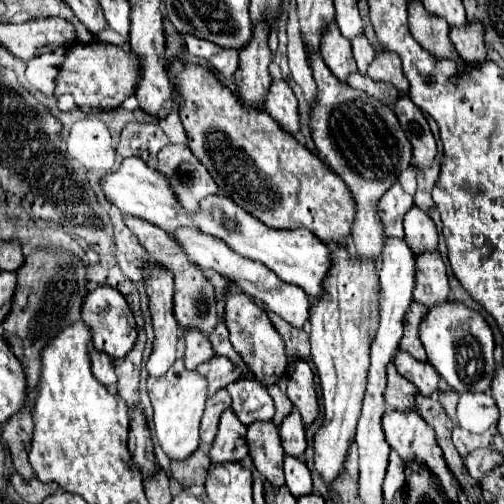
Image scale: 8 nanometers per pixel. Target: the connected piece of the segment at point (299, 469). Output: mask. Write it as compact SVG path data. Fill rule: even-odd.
M286 456L284 474L286 474L286 486L294 498L300 498L300 496L312 492L312 474L300 458Z

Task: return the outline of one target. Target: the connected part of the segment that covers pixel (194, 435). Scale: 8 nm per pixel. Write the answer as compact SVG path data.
M178 358L162 378L148 380L148 394L154 406L154 434L160 448L174 462L186 460L200 448L198 426L206 402L206 378L198 372L186 370L184 362Z

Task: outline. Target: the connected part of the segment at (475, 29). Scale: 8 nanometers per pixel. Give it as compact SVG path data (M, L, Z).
M464 24L460 28L450 28L450 38L454 48L462 56L462 60L470 66L484 64L488 60L488 52L484 46L484 28L482 24Z

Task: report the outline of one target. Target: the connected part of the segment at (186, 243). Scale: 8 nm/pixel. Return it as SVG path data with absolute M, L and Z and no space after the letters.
M178 228L174 232L176 242L180 244L180 248L184 248L186 256L192 260L192 264L196 264L198 268L204 270L216 270L218 274L222 274L224 278L228 278L230 282L234 282L240 290L252 294L252 298L260 304L268 304L270 310L274 310L278 316L282 316L288 324L296 326L296 328L304 328L304 324L310 318L310 298L302 292L302 288L296 288L292 284L286 284L284 280L280 280L272 270L268 270L264 264L248 260L236 252L232 252L224 242L216 240L214 236L208 236L196 228Z

